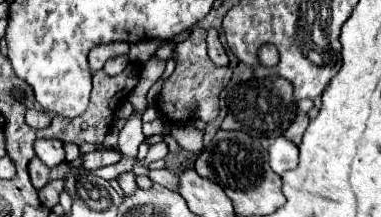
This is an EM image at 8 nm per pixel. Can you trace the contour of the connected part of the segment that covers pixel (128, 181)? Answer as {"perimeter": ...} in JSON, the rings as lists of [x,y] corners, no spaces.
{"perimeter":[[[121,173],[119,177],[117,177],[117,181],[119,181],[119,185],[121,185],[121,189],[125,191],[125,195],[133,195],[139,187],[137,187],[137,181],[135,181],[135,173]]]}

